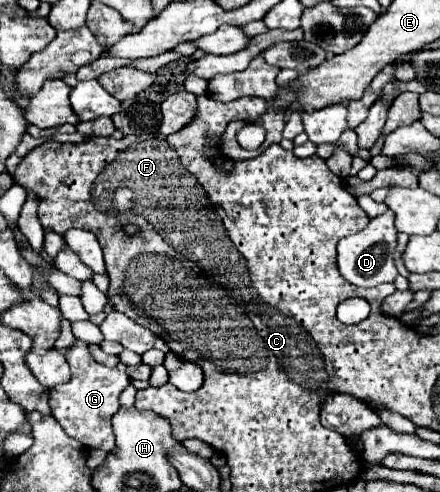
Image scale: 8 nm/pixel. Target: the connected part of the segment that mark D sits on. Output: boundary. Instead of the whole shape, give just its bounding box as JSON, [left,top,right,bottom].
[337,210,397,286]

